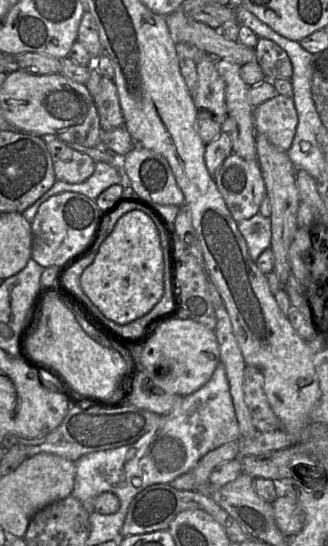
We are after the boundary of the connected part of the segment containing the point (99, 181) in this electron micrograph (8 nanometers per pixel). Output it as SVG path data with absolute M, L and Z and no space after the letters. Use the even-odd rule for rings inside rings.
M95 162L95 171L86 181L79 184L69 184L56 180L45 194L21 214L29 223L32 223L40 205L54 195L63 192L75 192L96 200L104 190L114 184L123 185L124 188L130 186L126 185L125 177L116 166L105 162Z

